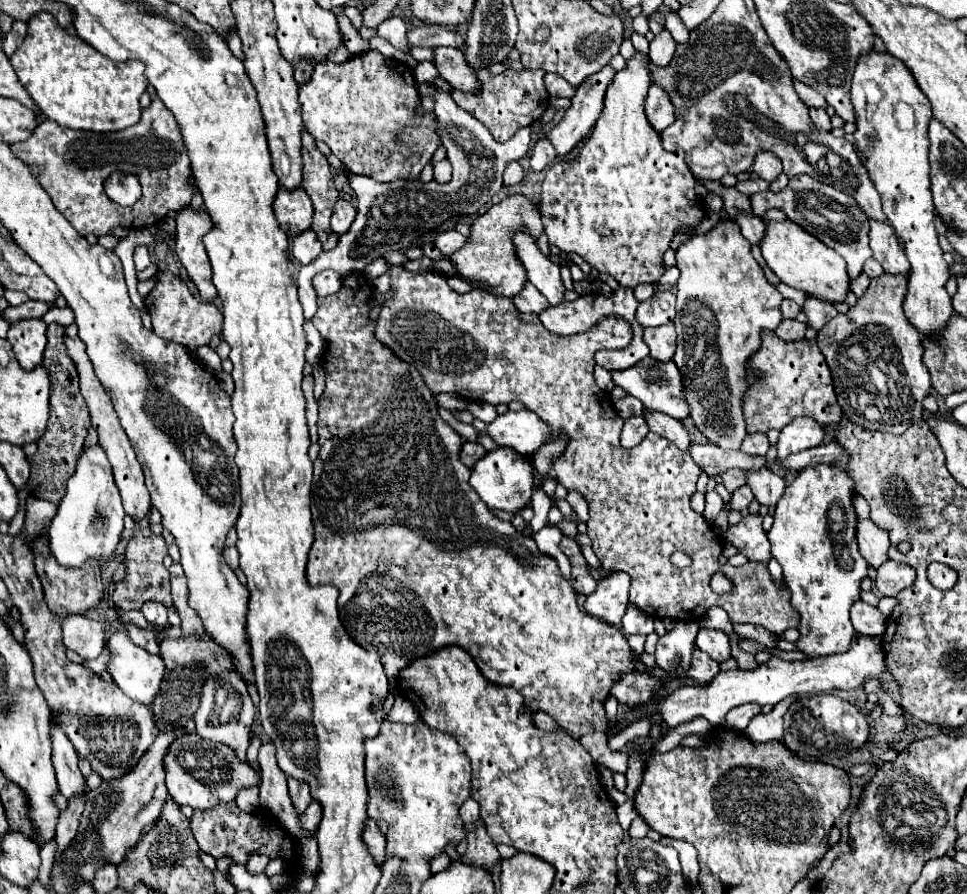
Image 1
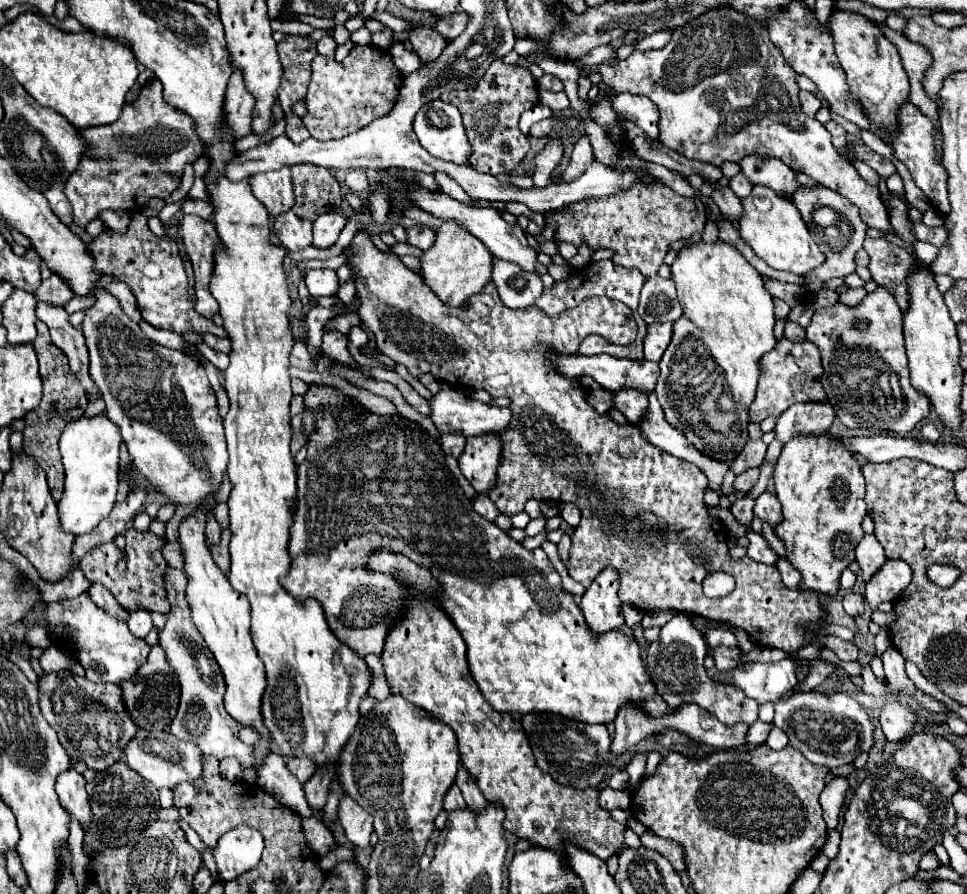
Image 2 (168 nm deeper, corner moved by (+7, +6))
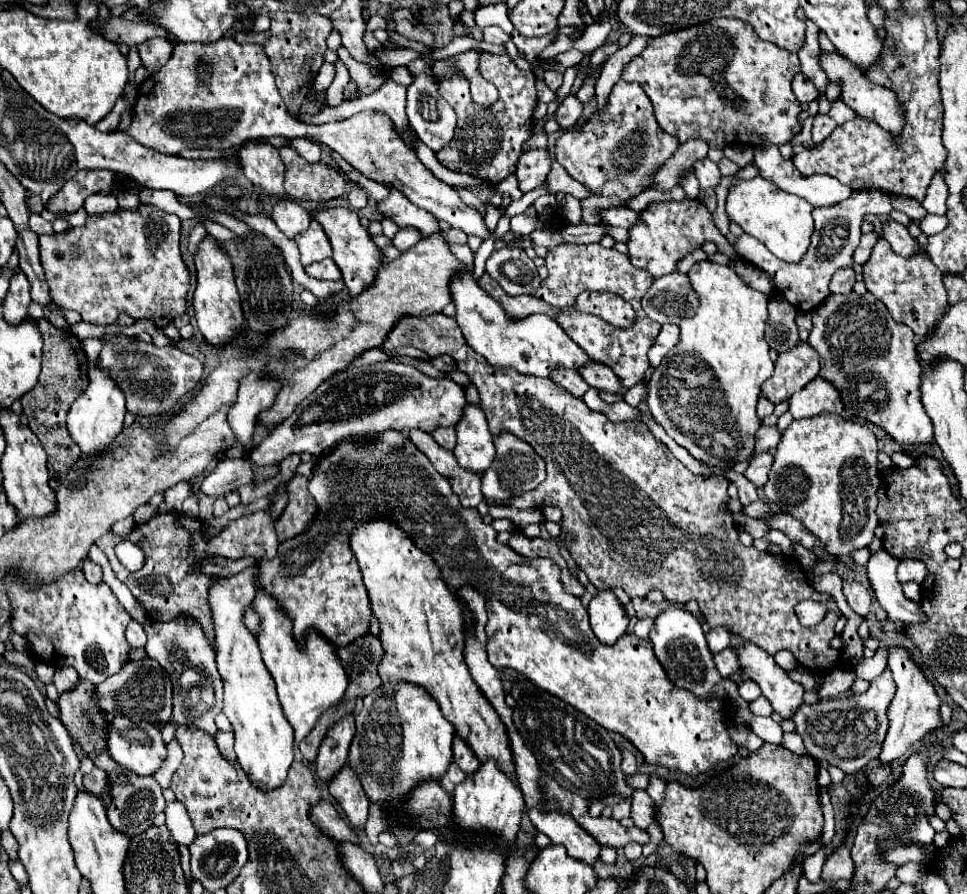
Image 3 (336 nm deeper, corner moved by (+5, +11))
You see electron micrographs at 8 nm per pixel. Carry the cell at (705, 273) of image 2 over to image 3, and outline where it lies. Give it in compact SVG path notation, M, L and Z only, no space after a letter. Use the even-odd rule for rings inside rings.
M707 260L693 264L689 278L701 304L693 318L679 324L681 342L653 372L647 404L665 432L695 460L707 466L731 468L735 462L753 456L755 432L761 426L755 406L761 384L773 376L773 362L765 342L767 296L743 284L733 268ZM685 356L695 358L701 372L689 366L681 368L677 362Z

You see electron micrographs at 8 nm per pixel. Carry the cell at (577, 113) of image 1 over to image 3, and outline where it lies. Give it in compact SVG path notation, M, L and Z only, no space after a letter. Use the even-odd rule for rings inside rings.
M533 148L521 154L517 160L517 184L523 194L539 188L545 182L545 176L549 172L549 154L543 148Z

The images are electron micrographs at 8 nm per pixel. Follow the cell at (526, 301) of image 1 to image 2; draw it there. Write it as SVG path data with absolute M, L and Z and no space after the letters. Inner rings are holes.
M495 259L493 263L493 283L499 289L501 301L511 309L531 307L543 293L539 275L525 273L519 265L501 259Z

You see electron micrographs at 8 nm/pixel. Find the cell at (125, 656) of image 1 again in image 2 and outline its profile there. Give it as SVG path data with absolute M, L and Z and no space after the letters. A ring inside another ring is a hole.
M81 593L75 599L49 603L45 619L49 625L67 625L71 629L71 633L67 633L67 637L63 639L63 645L71 649L77 661L85 667L89 681L107 681L117 685L123 681L131 681L135 679L139 667L147 661L151 647L143 639L135 639L127 623L103 613L103 609L99 609L87 593Z

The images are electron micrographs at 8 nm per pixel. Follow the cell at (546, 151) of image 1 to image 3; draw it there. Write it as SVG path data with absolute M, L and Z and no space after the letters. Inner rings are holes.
M567 96L563 102L561 102L561 106L557 108L557 122L561 124L561 128L571 128L571 126L575 126L577 124L577 120L579 120L579 116L581 116L581 110L583 110L583 104L577 100L577 96Z

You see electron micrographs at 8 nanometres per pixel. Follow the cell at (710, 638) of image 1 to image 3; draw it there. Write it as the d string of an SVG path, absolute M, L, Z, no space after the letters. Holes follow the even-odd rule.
M731 634L731 646L739 654L743 672L761 686L761 694L771 702L773 710L783 720L791 720L793 710L797 710L797 706L803 704L801 684L793 682L787 676L787 672L777 666L773 656L769 656L755 644L741 642L741 638Z

